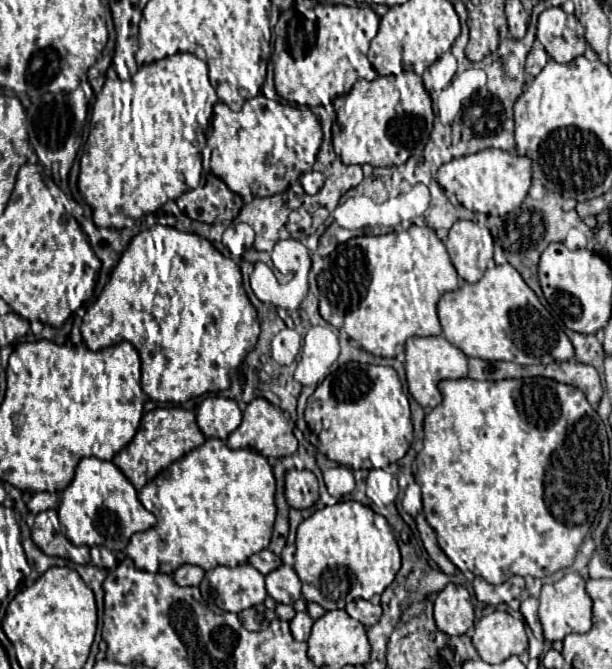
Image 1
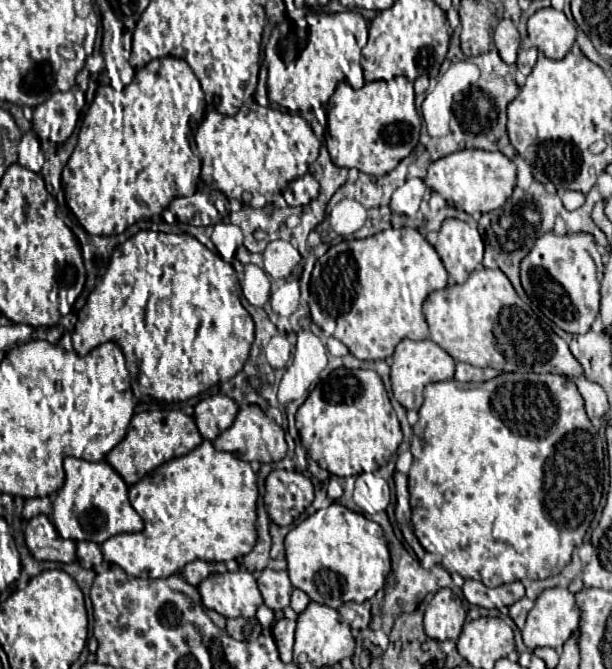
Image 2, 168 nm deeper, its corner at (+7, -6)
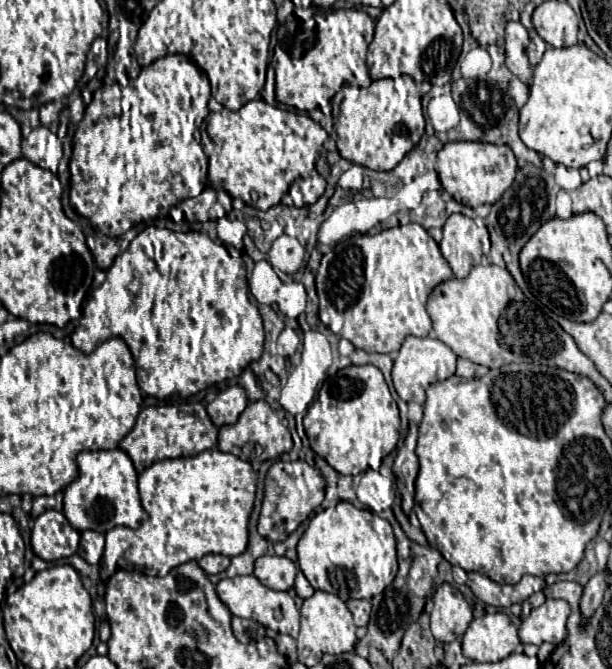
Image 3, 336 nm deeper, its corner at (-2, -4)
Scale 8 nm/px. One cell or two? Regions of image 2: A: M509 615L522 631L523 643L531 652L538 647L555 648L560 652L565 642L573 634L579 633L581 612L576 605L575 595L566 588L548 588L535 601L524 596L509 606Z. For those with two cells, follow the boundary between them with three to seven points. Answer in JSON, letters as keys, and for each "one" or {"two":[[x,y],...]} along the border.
{"A":{"two":[[534,601],[527,612],[522,630]]}}

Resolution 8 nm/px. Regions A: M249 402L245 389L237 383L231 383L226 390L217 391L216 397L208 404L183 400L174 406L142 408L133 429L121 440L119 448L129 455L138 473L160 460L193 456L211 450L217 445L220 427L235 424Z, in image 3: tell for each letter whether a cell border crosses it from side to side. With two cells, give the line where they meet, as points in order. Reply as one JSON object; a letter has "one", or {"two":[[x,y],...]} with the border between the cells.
{"A":{"two":[[205,404],[208,417],[219,428]]}}

